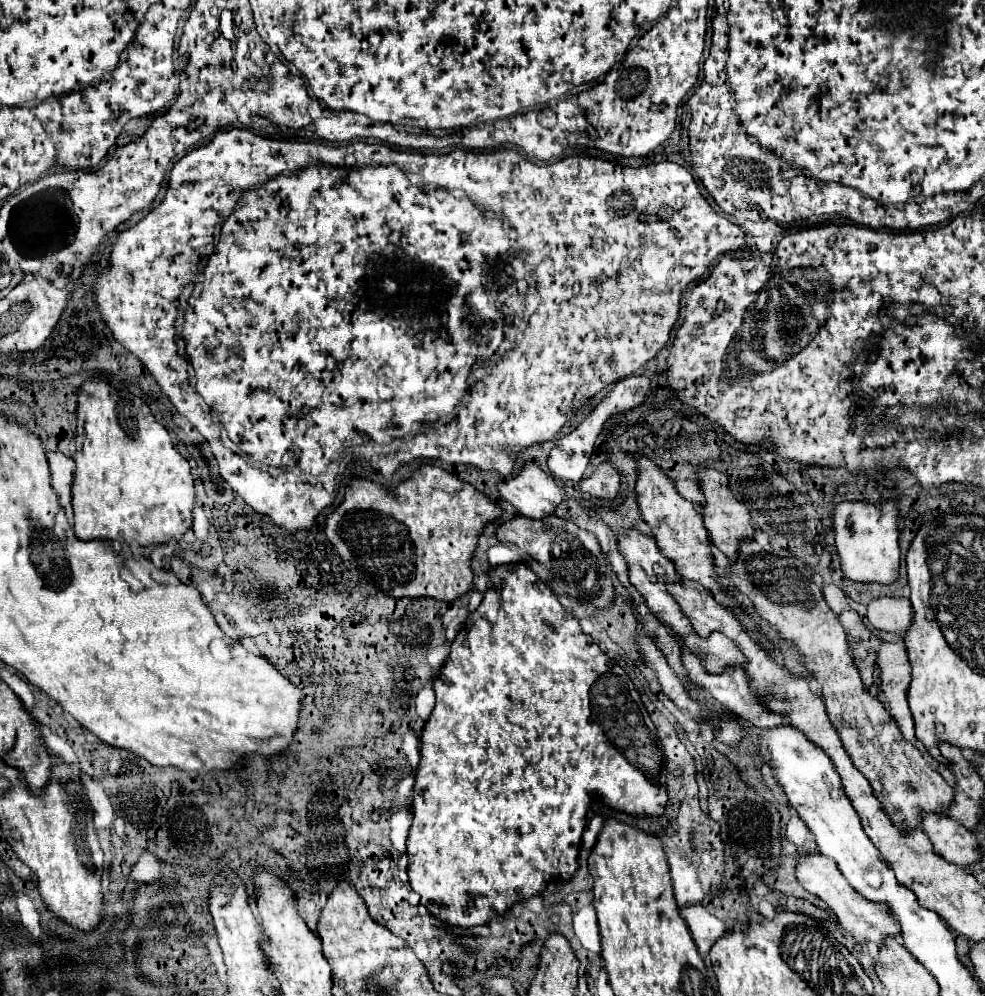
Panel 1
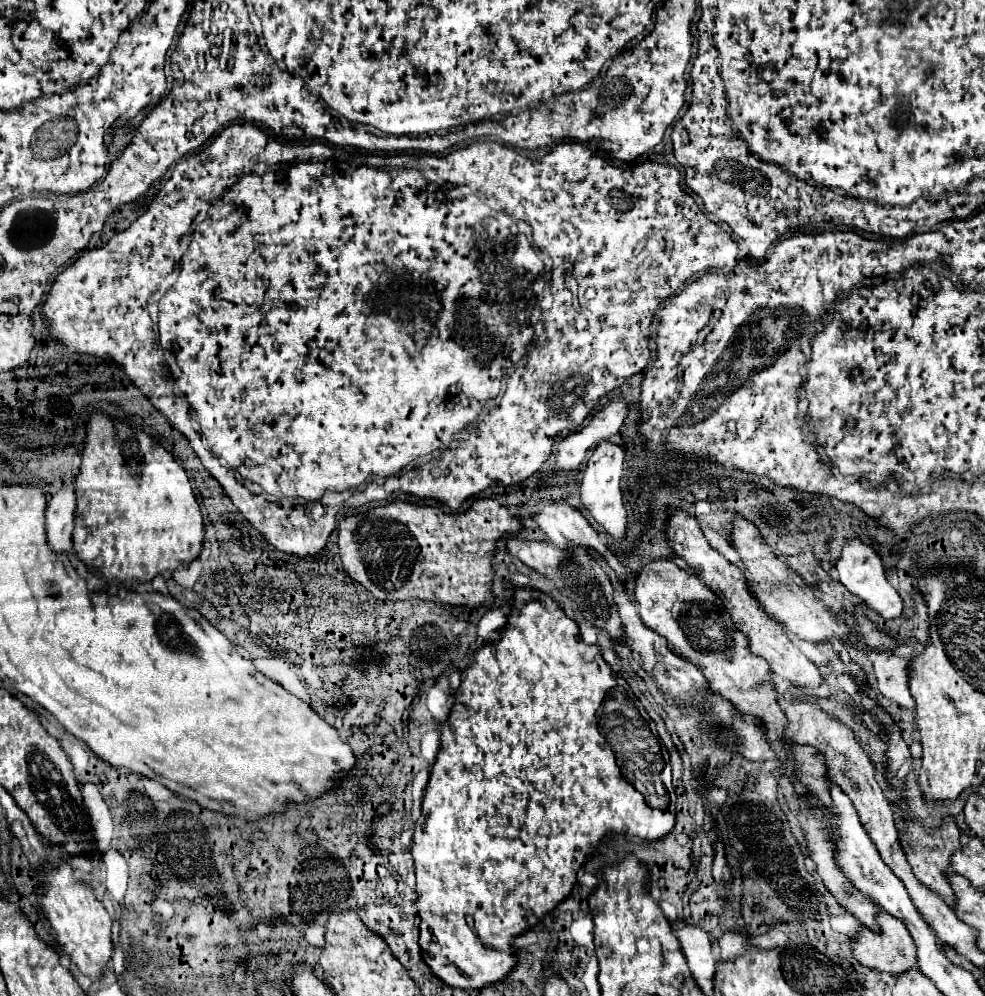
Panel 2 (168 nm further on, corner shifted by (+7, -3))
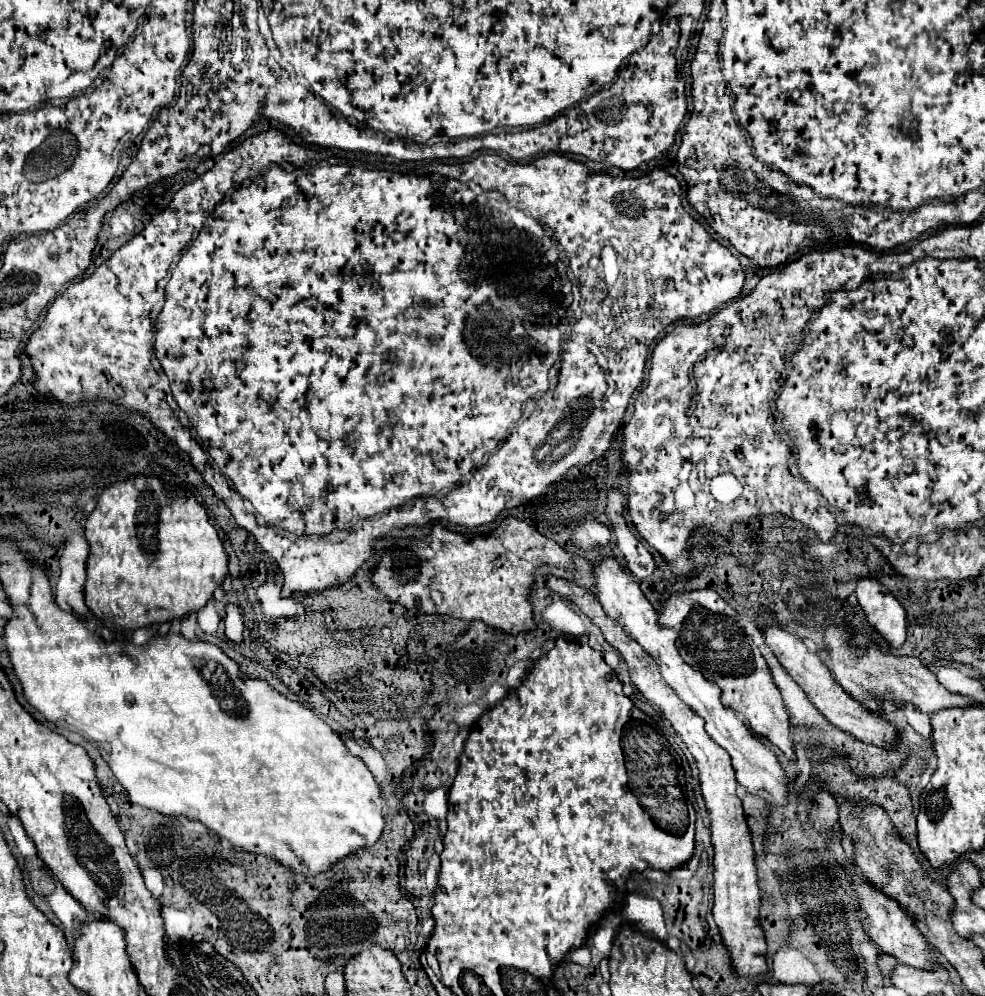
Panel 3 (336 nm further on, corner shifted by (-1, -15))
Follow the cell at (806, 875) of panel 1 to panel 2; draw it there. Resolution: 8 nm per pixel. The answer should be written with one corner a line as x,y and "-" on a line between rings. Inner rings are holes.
884,910
878,916
878,924
882,928
880,934
874,934
868,928
862,928
858,938
852,942
852,950
854,950
856,960
860,964
868,966
868,968
886,972
890,976
900,976
900,974
904,974
908,970
918,968
916,966
916,944
914,944
912,936
910,936
908,928
900,920
896,920
894,916
888,916

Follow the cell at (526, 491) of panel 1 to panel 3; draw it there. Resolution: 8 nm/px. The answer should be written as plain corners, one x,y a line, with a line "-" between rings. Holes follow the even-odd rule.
604,556
600,560
592,562
592,578
594,578
594,592
598,602
602,604
604,612
618,620
620,626
632,634
632,638
656,660
660,666
662,678
672,686
672,690
678,694
682,702
686,702
694,712
698,712
706,722
706,732
712,736
716,744
720,744
732,758
732,766
736,770
738,784
746,786
748,792
774,802
774,804
786,804
786,774
782,772
776,754
768,750
730,708
724,708
720,702
720,688
714,682
708,682
702,672
688,666
674,644
676,632
660,628
656,624
656,610
646,600
646,596
640,590
640,584
630,576
626,568
620,566
620,562
612,556

